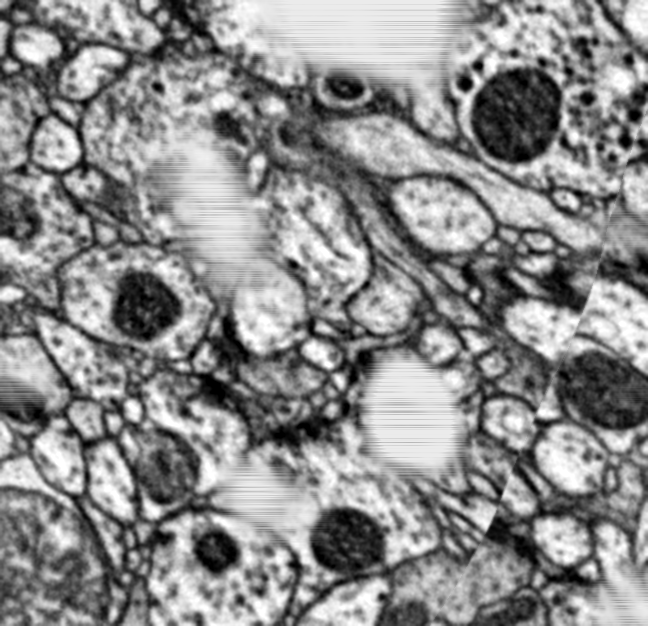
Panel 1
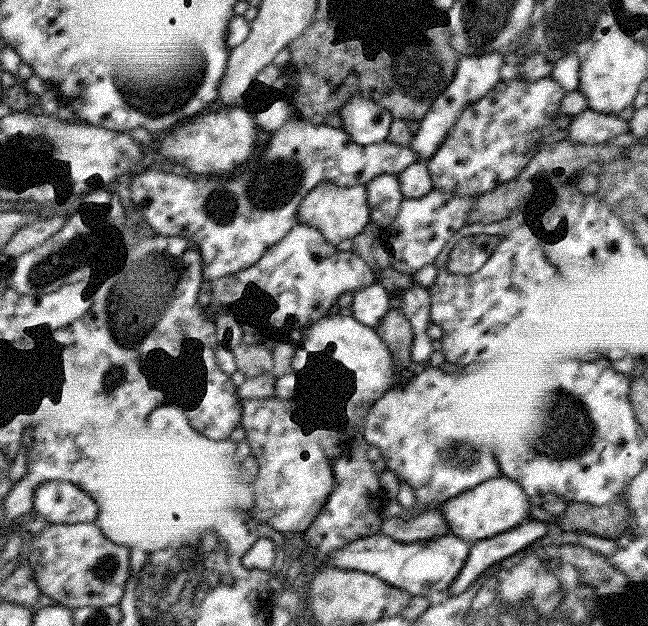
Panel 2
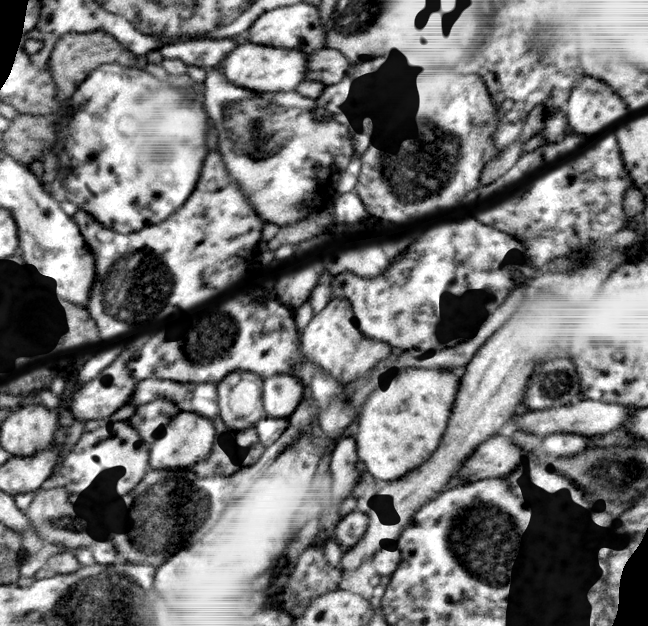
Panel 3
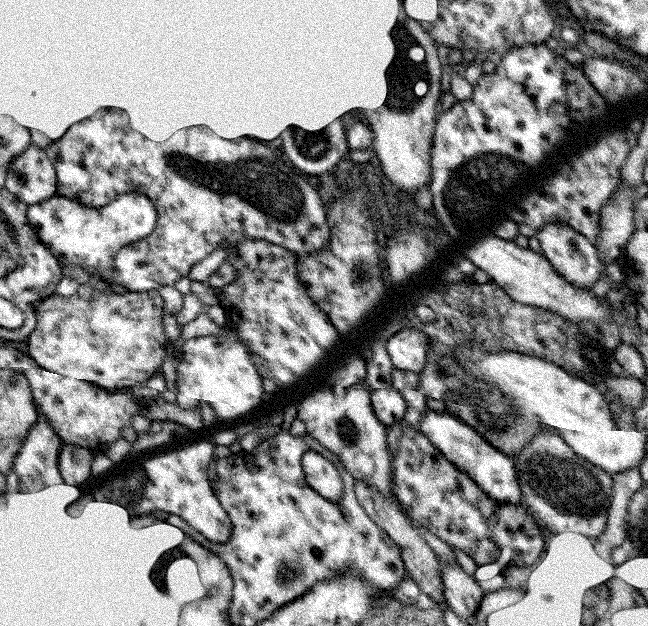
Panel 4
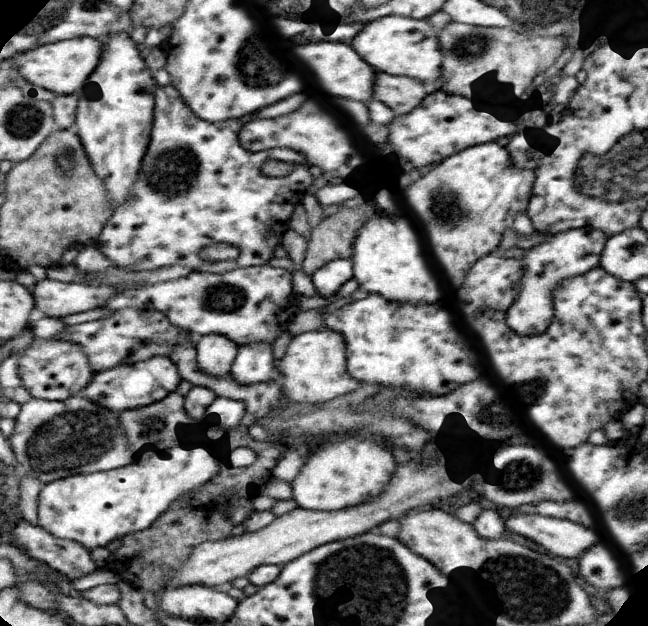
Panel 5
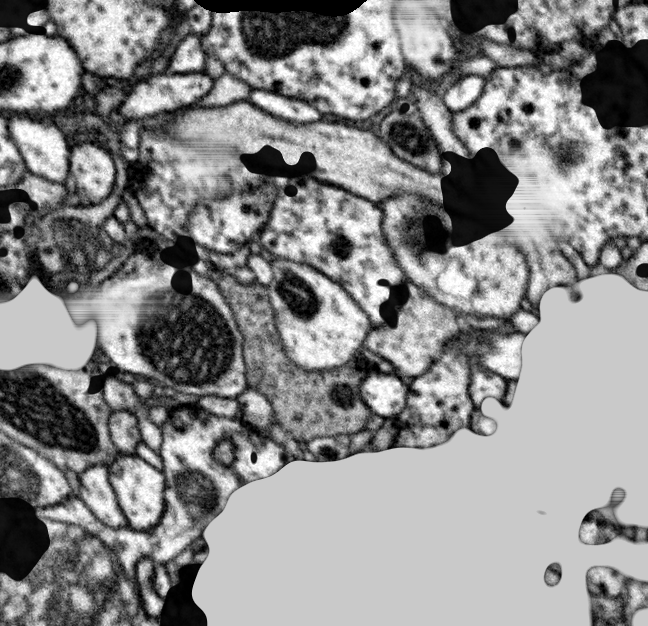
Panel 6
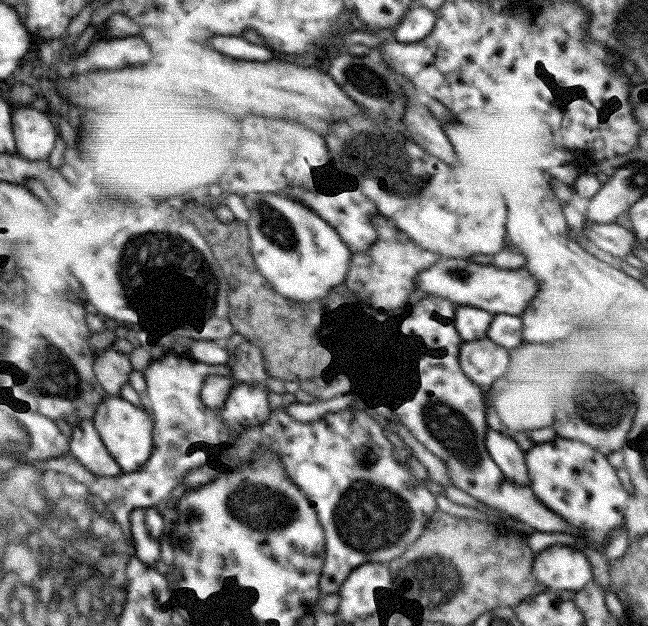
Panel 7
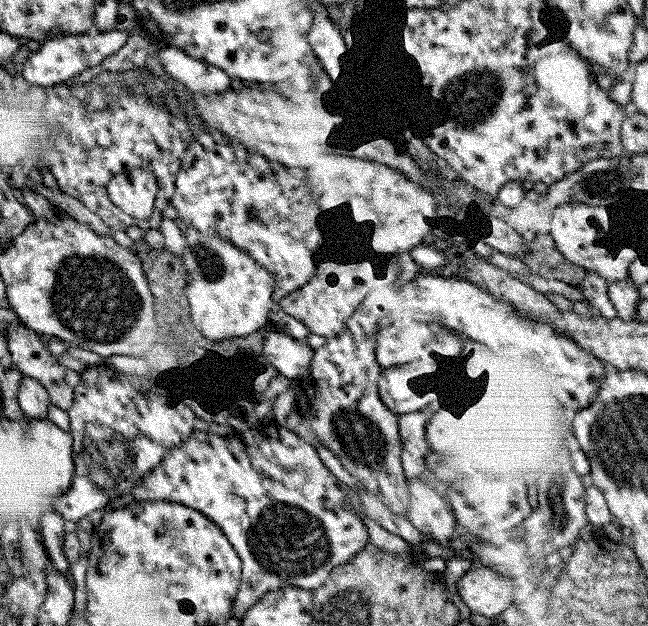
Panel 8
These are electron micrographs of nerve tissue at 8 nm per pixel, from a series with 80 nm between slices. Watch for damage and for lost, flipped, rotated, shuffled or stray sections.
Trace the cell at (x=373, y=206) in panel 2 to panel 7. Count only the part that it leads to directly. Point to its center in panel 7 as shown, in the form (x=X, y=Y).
(x=473, y=324)

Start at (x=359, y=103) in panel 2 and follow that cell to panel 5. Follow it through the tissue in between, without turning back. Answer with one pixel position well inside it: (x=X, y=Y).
(x=228, y=415)

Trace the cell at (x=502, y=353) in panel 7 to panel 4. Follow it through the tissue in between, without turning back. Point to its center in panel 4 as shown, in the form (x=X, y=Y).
(x=388, y=404)

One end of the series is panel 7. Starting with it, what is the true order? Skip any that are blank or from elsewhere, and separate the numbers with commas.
7, 6, 8, 3, 1, 5, 4, 2

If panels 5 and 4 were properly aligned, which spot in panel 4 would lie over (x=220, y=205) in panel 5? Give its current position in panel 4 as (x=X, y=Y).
(x=289, y=507)

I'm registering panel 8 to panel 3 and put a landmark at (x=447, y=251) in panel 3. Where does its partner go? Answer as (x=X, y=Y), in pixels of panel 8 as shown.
(x=218, y=216)

